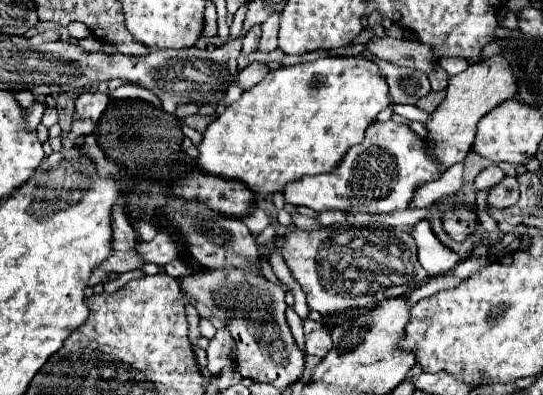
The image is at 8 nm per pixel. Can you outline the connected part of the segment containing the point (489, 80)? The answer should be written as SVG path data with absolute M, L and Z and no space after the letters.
M502 54L474 62L468 66L468 70L452 76L448 80L448 94L446 94L444 102L438 106L438 110L432 112L432 118L426 124L426 128L428 128L426 142L430 142L432 154L440 162L444 162L442 170L448 170L452 164L462 162L466 158L468 150L472 148L478 122L494 106L498 106L500 102L504 102L508 98L514 98L516 94L518 94L518 80L516 80L514 70L510 68L508 60Z

